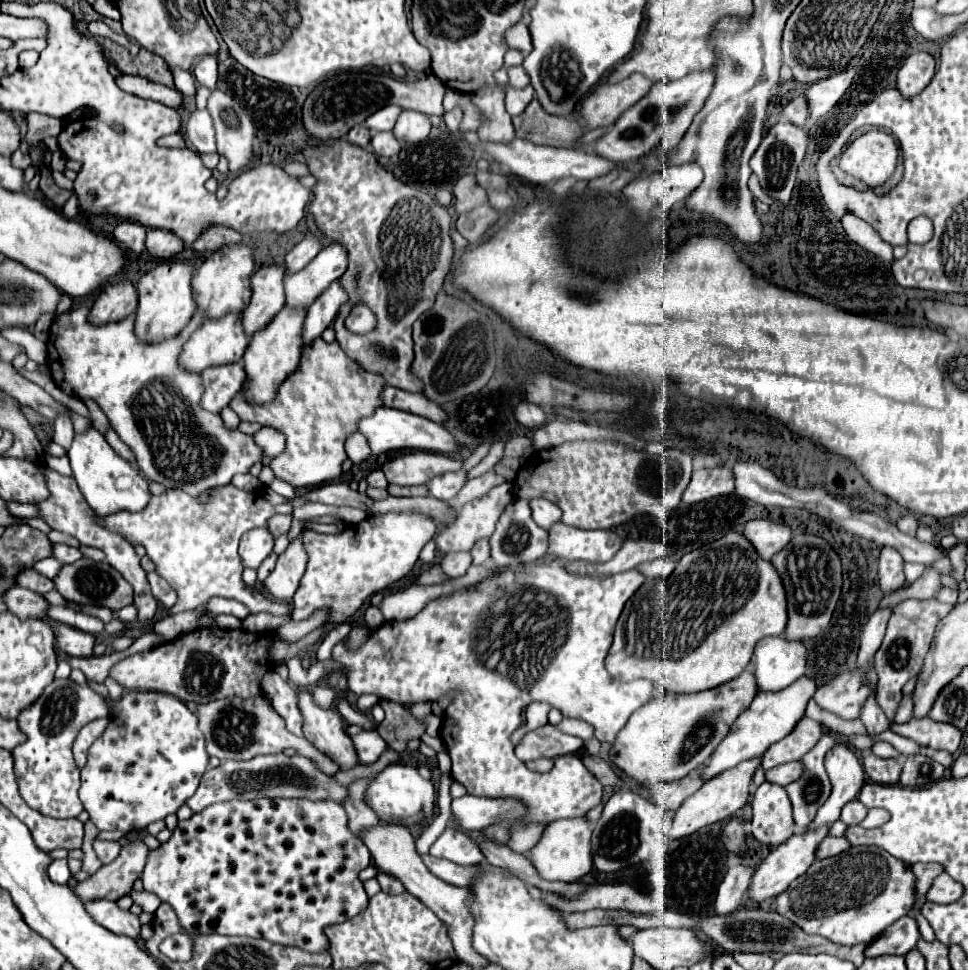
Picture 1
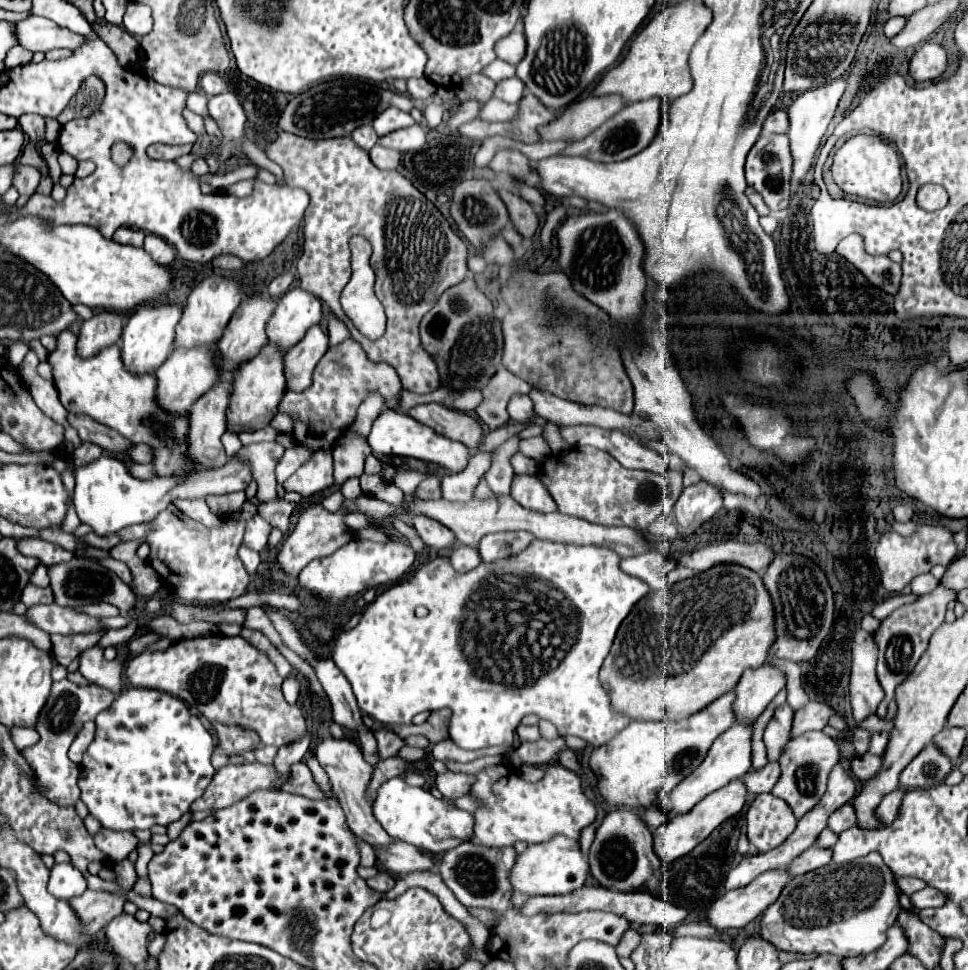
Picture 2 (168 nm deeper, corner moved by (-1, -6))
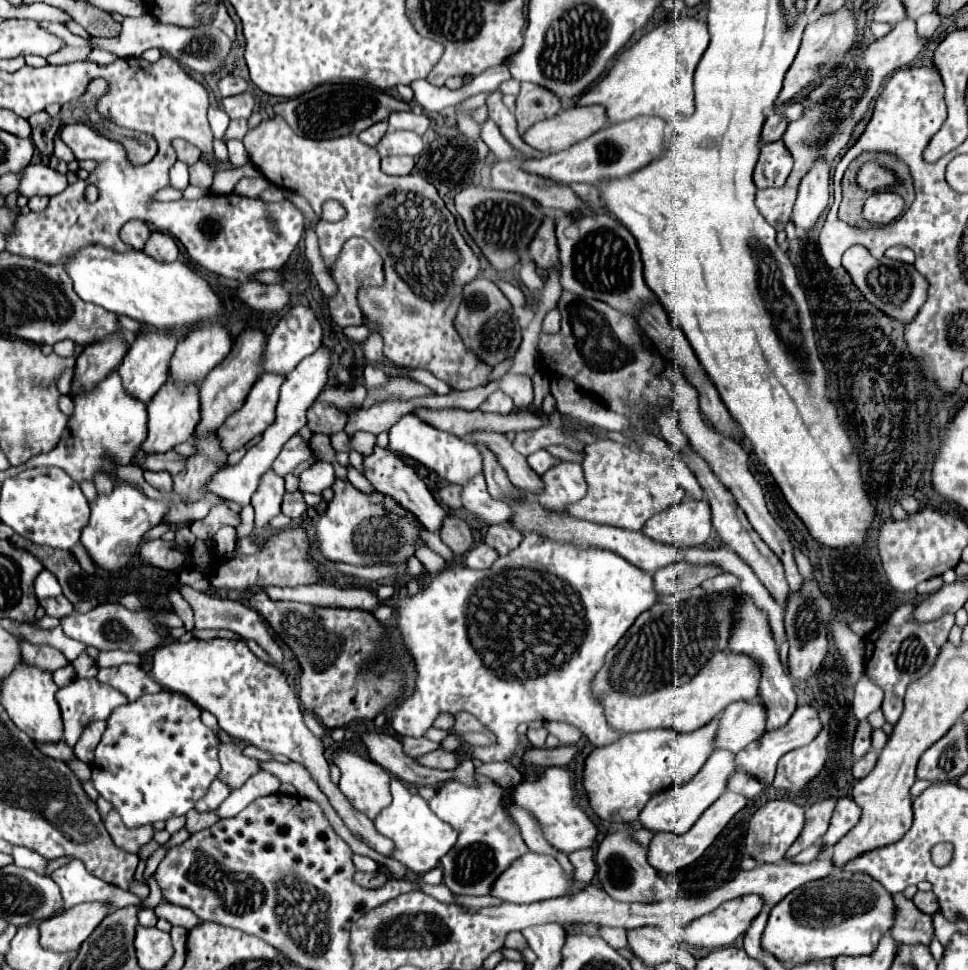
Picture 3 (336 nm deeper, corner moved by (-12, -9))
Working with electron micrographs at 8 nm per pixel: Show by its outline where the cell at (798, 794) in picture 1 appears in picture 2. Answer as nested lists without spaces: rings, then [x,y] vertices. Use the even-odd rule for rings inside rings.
[[[806,732],[802,736],[796,736],[780,756],[782,778],[774,786],[772,794],[786,800],[794,816],[802,818],[806,812],[810,812],[820,802],[822,794],[826,792],[828,772],[838,760],[840,760],[840,754],[838,754],[836,742],[828,738],[824,732]]]

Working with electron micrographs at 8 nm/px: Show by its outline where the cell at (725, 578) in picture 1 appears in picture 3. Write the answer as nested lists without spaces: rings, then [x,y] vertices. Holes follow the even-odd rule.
[[[725,593],[689,599],[675,613],[667,613],[667,603],[659,601],[637,617],[625,637],[605,655],[605,665],[591,685],[611,729],[633,733],[667,727],[689,733],[715,719],[725,705],[757,697],[761,677],[757,663],[747,655],[727,651],[733,601],[733,595]]]

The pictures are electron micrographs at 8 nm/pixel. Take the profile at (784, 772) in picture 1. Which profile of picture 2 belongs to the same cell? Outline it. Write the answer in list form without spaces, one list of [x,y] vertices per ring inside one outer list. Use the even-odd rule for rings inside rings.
[[[768,762],[762,770],[750,770],[748,774],[742,776],[748,792],[752,794],[770,792],[774,788],[774,782],[778,782],[778,778],[780,778],[778,762]]]

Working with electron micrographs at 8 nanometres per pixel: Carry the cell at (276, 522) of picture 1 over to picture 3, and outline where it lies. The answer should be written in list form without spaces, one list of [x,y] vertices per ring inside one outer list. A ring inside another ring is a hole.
[[[295,491],[295,493],[285,493],[283,497],[283,505],[281,505],[281,511],[291,517],[291,519],[297,519],[301,517],[301,513],[307,509],[305,501],[303,501],[303,491]]]

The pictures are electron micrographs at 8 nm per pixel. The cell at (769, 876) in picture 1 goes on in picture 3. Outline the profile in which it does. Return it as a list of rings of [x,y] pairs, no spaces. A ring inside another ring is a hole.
[[[745,895],[733,901],[725,901],[713,913],[705,913],[697,921],[691,921],[683,929],[683,943],[697,949],[719,949],[735,943],[739,935],[747,931],[751,921],[763,911],[763,899],[757,895]]]

